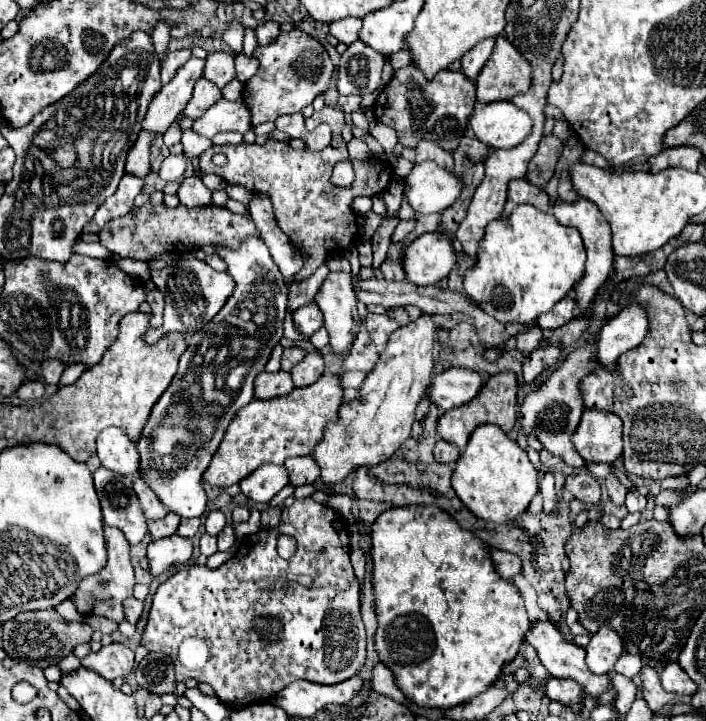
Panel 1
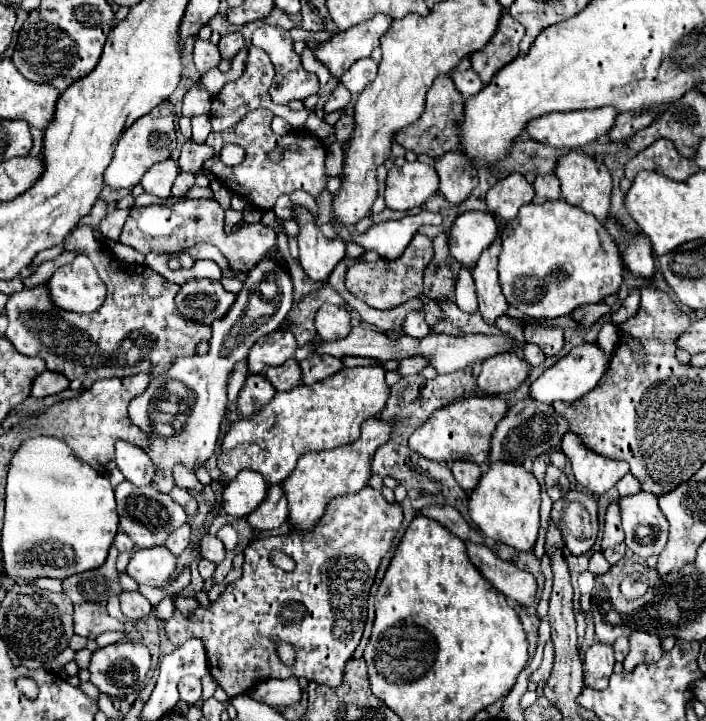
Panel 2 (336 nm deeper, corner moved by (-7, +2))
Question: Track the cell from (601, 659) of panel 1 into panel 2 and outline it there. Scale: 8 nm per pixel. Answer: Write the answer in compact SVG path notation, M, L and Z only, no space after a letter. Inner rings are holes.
M596 642L584 654L584 684L602 690L608 686L608 678L614 668L614 650L608 644Z

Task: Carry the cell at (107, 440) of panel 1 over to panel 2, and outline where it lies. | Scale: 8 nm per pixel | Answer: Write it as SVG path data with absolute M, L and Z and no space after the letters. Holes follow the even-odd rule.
M124 440L116 442L116 464L118 470L126 476L126 480L136 486L150 486L152 476L156 474L150 456L142 448Z

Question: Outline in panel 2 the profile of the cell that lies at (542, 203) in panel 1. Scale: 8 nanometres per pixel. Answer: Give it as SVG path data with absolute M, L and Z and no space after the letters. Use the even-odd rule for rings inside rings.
M510 174L508 178L496 182L486 194L486 206L492 214L502 220L512 220L520 206L532 202L534 188L526 182L522 174Z

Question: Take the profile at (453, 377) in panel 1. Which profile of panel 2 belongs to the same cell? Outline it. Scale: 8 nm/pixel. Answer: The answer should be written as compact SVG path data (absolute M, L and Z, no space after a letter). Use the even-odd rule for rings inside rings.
M504 352L484 360L478 386L484 394L508 394L518 390L528 374L530 366L520 358L518 352Z

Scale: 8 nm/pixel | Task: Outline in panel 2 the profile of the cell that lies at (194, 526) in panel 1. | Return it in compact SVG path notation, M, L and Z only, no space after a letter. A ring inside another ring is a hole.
M184 524L184 526L180 526L176 532L172 532L172 536L168 536L168 540L166 540L164 546L166 546L174 556L180 556L180 554L188 548L190 536L192 536L192 528L190 528L190 524Z

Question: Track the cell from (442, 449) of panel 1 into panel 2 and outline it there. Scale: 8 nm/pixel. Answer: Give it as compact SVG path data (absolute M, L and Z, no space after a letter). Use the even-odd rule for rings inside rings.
M456 460L452 462L452 474L456 478L456 482L470 494L472 488L476 488L480 476L482 476L484 468L478 466L478 464L472 464L472 462L466 462L466 460Z

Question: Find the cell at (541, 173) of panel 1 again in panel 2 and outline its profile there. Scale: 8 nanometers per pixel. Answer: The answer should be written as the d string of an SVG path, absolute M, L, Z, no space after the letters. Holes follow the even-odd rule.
M554 174L546 176L536 176L534 180L534 204L544 204L548 200L558 200L560 198L560 180Z

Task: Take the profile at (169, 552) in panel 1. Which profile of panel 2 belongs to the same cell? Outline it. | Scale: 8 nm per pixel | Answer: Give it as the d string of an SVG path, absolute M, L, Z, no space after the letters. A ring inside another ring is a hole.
M160 546L150 550L138 550L130 558L126 574L134 578L138 584L160 588L170 580L174 570L176 570L176 558L172 556L172 552Z

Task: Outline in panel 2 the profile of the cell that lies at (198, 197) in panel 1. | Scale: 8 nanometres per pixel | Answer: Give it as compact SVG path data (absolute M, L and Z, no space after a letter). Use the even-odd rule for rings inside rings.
M186 140L180 152L180 170L182 172L200 172L202 164L214 156L214 148L208 144L198 144L194 140Z

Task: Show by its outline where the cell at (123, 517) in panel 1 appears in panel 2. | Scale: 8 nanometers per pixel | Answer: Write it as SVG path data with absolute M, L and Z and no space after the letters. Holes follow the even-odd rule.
M124 480L122 484L116 486L116 502L118 502L118 514L120 514L120 530L126 532L138 548L164 546L168 534L172 534L188 520L184 508L178 502L174 502L168 494L158 492L154 486L138 488Z

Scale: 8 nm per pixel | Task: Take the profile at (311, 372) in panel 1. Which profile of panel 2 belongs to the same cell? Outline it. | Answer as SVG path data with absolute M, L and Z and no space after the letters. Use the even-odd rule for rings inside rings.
M286 360L282 366L268 368L268 372L264 376L270 380L270 384L278 392L292 390L294 386L300 384L300 366L298 366L296 360Z

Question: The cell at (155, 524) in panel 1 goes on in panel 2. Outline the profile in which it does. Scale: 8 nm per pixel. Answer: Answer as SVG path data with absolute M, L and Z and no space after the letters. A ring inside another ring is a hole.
M176 486L170 496L172 496L180 506L184 506L184 510L186 510L188 516L194 516L194 514L196 514L196 510L198 510L196 498L194 498L186 488L178 488L178 486Z

